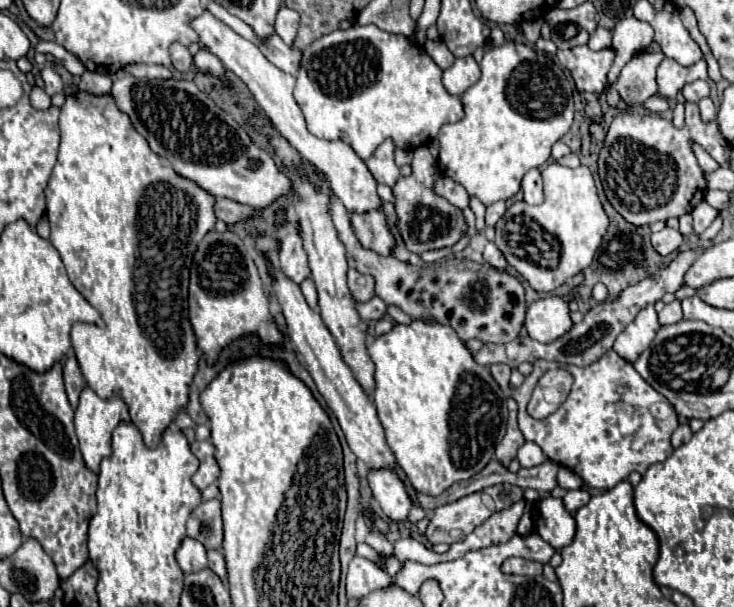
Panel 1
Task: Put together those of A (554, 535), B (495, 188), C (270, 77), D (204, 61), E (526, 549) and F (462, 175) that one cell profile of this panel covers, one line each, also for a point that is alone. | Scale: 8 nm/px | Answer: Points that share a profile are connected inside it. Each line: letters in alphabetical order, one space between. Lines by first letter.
A
B F
C
D
E

